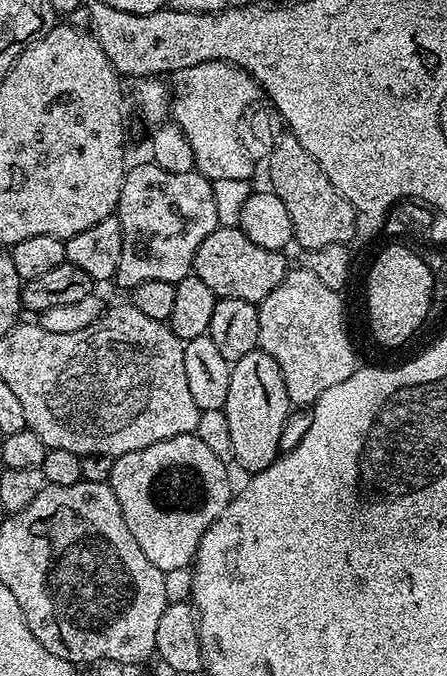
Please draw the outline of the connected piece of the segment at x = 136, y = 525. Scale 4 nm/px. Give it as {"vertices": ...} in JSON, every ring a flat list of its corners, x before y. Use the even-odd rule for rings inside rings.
{"vertices":[[195,434,154,442,154,446,146,446,113,459,108,483,118,498,118,506,122,506,122,518,126,518,130,534,134,534,134,542,142,546,142,554,146,554,146,558,150,558,158,570,166,573,179,567,189,567,195,561,202,534,206,534,222,510,226,510,228,501,234,495,234,487,228,481,228,467]]}

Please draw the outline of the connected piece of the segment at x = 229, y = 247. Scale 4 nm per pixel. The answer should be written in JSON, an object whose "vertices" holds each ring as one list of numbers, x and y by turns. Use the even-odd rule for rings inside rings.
{"vertices":[[221,226,202,238,202,246,198,246,194,254,192,272,217,298,242,298,242,302,259,305,290,271,290,263,284,255,283,251,266,250,266,246,250,242,250,238,246,238,238,226]]}

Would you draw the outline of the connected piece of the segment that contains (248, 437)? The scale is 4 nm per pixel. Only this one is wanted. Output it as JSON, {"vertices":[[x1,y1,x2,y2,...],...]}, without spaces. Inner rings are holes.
{"vertices":[[257,350,246,354,246,358,238,358,232,364,230,390,226,390,223,410,226,422,230,422,230,443,234,446,232,460,240,463,248,474,270,467,281,455,282,426,290,411,282,370,278,362,270,358,270,354]]}

